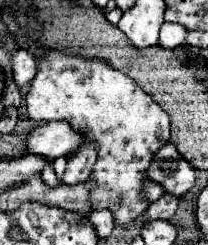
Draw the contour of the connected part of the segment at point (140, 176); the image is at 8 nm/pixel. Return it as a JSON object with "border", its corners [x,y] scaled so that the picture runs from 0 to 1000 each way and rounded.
{"border":[[[245,208],[216,241],[178,249],[178,306],[130,380],[130,461],[149,494],[226,502],[226,494],[322,494],[351,527],[399,543],[409,576],[337,624],[380,612],[399,592],[438,584],[466,616],[466,657],[428,731],[447,739],[438,771],[438,861],[524,853],[543,869],[543,902],[563,927],[620,918],[649,886],[668,886],[707,845],[716,820],[697,812],[697,731],[707,690],[774,592],[813,584],[822,527],[813,527],[813,469],[678,363],[639,322],[563,282],[534,282],[505,249],[457,241],[389,241],[341,233],[293,208]]]}

